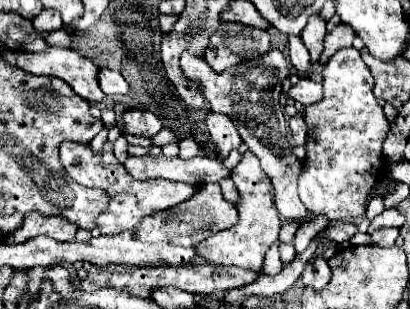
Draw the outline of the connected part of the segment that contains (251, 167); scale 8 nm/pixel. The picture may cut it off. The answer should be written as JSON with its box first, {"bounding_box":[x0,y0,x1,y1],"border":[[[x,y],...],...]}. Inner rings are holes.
{"bounding_box":[195,154,280,272],"border":[[[244,154],[242,156],[242,164],[238,164],[232,170],[232,180],[234,186],[240,194],[240,202],[236,204],[238,210],[238,222],[226,230],[226,232],[218,232],[207,240],[195,244],[195,248],[200,258],[204,258],[208,264],[218,264],[218,266],[238,266],[244,270],[254,270],[260,272],[264,266],[264,256],[268,252],[268,248],[278,240],[278,232],[280,232],[280,214],[274,206],[274,196],[272,196],[272,182],[266,176],[266,172],[262,172],[258,158],[254,154]]]}

